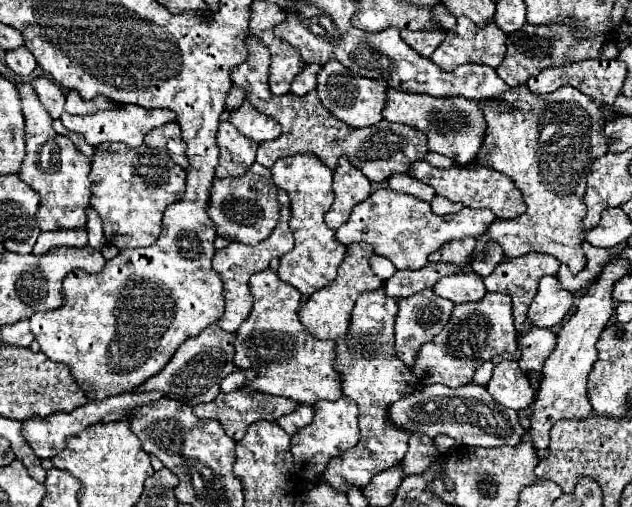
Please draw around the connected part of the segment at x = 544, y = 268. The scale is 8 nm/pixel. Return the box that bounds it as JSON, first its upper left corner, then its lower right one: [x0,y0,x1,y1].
[485,252,559,334]

